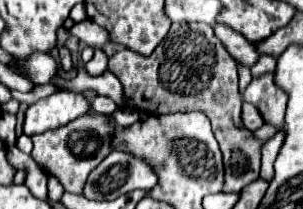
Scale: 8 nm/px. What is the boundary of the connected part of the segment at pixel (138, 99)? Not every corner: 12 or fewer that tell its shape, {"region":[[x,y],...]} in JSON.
{"region":[[173,23],[151,55],[109,71],[129,107],[203,111],[225,193],[259,177],[241,127],[239,69],[205,23]]}

